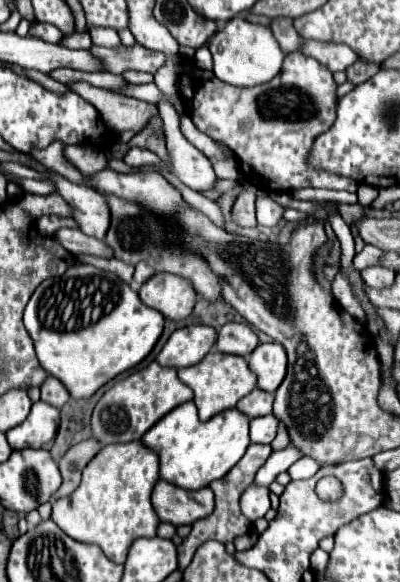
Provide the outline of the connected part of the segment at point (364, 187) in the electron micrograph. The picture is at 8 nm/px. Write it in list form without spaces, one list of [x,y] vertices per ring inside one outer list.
[[[359,184],[359,190],[357,190],[357,196],[359,196],[359,204],[363,206],[371,206],[371,202],[377,198],[379,190],[375,186],[369,186],[369,184]]]

